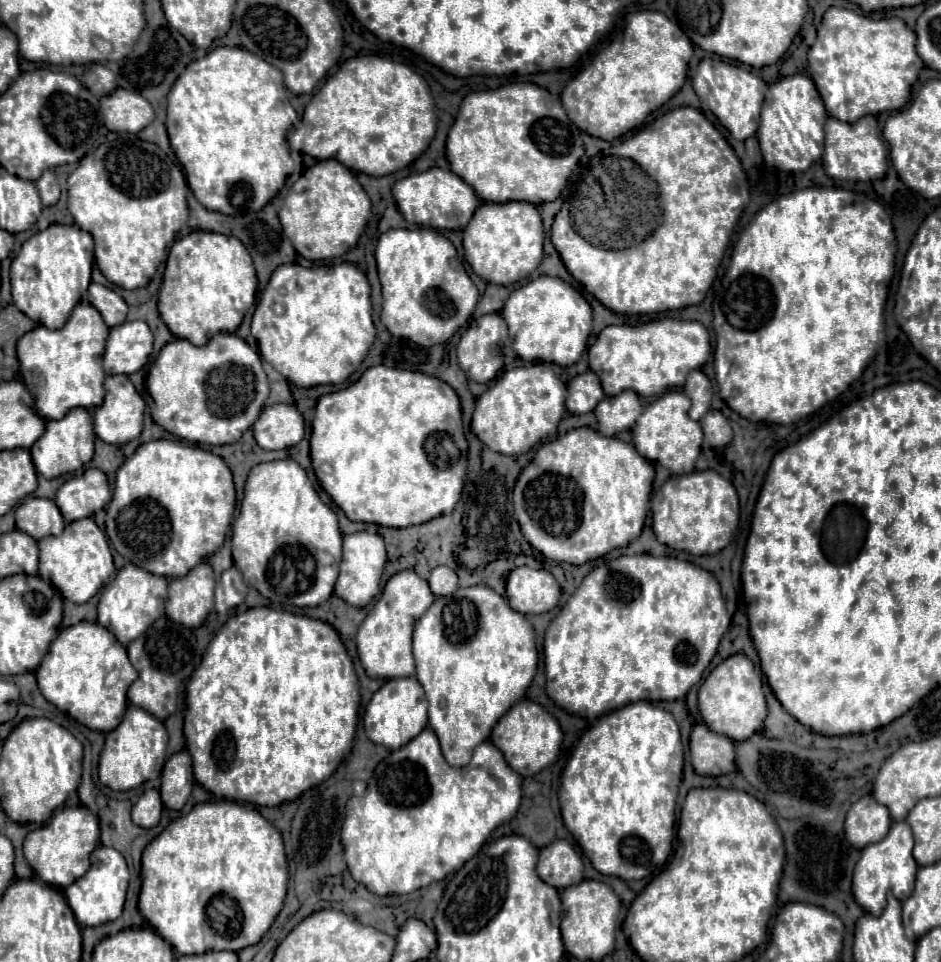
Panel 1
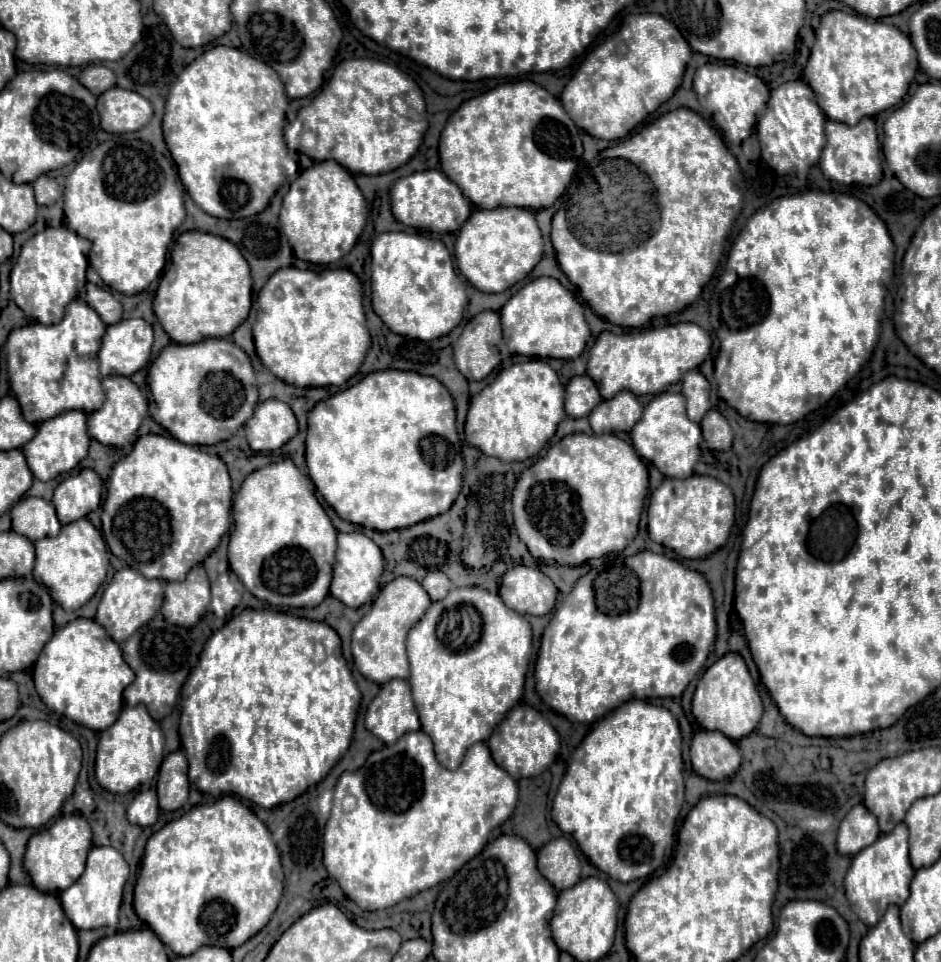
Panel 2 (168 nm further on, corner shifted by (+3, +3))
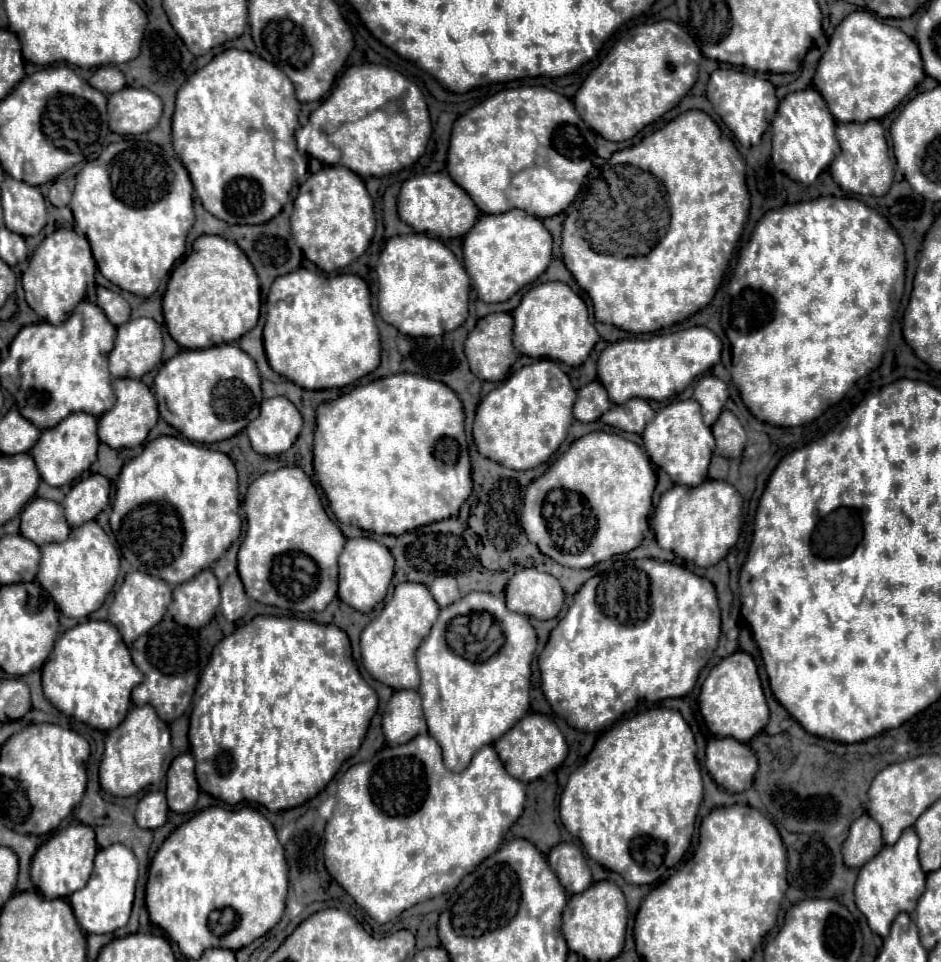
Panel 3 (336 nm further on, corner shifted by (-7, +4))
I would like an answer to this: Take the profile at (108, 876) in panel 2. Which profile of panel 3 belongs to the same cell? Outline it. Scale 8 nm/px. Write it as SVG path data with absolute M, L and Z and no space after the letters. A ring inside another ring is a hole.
M115 843L111 847L99 849L87 885L69 897L81 929L85 929L85 933L113 933L125 927L131 915L135 883L137 883L137 857L129 847Z

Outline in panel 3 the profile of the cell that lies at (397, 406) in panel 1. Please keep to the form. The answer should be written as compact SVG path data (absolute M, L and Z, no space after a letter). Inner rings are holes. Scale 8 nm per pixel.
M397 373L389 375L377 381L371 381L367 385L357 385L353 391L341 395L335 401L325 401L317 407L317 429L315 429L315 445L313 445L313 467L315 467L315 477L319 485L323 487L329 505L337 519L347 525L355 525L365 531L373 531L377 535L403 535L407 531L413 531L421 525L429 525L447 517L453 517L459 513L459 507L467 501L469 493L473 491L473 481L471 481L471 459L469 459L469 447L467 447L467 437L465 437L465 427L463 427L465 415L463 415L463 405L457 397L455 391L451 391L445 383L433 381L423 375L415 373Z

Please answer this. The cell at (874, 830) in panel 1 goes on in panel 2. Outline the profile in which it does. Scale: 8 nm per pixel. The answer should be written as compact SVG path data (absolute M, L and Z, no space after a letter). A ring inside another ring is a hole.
M857 804L839 824L837 850L843 856L855 856L863 846L871 846L875 838L879 838L877 818L863 804Z

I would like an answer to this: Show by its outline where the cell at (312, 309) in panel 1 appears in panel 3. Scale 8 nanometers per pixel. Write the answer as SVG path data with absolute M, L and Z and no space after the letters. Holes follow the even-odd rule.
M305 267L277 277L267 295L267 323L263 329L263 343L273 371L303 389L333 389L359 381L379 365L381 357L379 329L371 311L367 283L359 275L323 275Z

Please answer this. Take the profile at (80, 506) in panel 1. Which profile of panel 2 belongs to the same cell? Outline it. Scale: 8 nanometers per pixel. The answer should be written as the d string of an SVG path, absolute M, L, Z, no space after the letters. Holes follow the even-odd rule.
M81 470L79 474L65 478L51 500L59 522L69 524L97 510L101 504L101 486L103 482L93 470Z

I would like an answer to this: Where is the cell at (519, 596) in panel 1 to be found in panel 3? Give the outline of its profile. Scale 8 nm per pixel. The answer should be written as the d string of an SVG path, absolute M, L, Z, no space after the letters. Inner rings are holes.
M521 569L507 583L505 597L509 611L545 621L561 611L565 593L553 575L537 569Z

